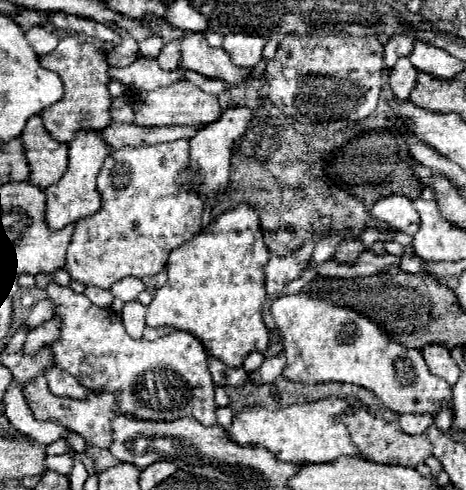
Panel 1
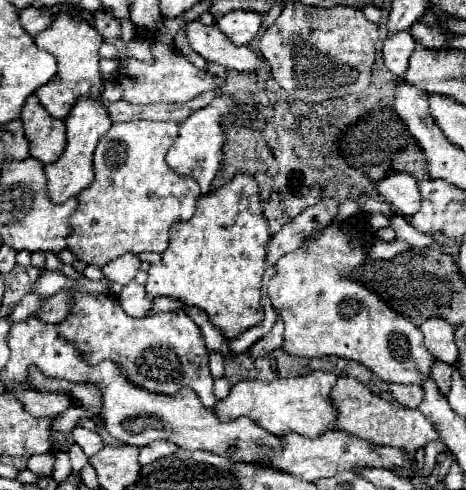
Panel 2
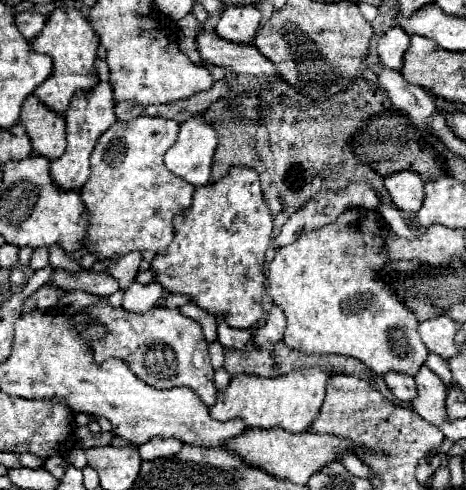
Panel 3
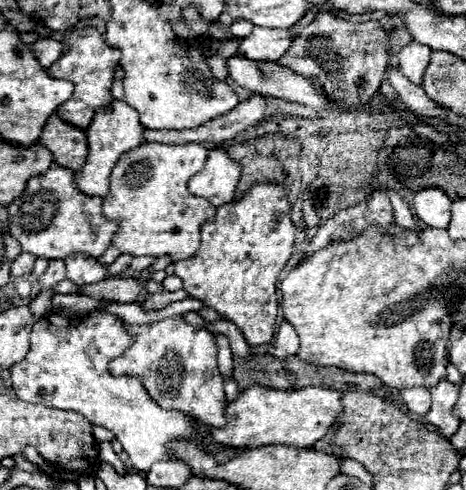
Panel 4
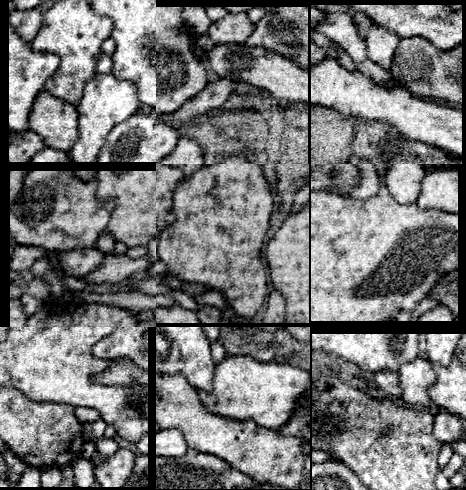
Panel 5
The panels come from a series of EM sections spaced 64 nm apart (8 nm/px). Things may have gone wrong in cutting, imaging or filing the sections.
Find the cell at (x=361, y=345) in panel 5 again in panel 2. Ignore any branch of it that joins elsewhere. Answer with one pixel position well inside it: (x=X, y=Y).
(x=326, y=315)

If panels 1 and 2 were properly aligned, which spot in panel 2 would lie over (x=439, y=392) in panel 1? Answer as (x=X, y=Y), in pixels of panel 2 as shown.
(x=436, y=371)

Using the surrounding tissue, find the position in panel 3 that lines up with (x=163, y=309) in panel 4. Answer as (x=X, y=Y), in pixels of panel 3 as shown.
(x=146, y=300)

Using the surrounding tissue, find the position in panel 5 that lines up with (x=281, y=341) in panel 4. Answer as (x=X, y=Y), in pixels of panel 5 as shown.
(x=268, y=315)

